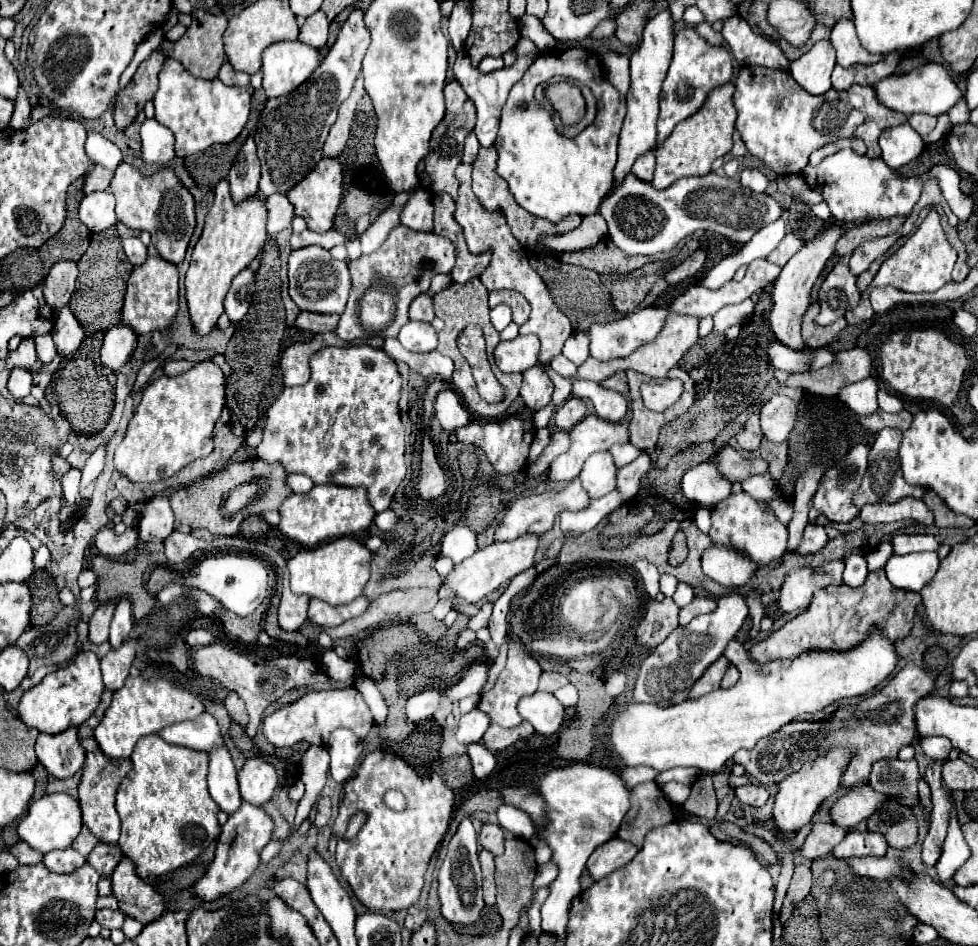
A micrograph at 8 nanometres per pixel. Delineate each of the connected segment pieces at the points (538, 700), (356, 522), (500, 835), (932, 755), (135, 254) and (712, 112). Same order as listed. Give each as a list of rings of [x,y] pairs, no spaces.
[[[533,693],[519,701],[519,715],[529,721],[539,735],[553,735],[565,719],[565,707],[553,693]]]
[[[315,485],[307,495],[289,495],[281,507],[279,507],[279,531],[301,545],[315,547],[323,541],[343,537],[343,535],[355,535],[365,531],[375,513],[371,505],[367,503],[367,491],[365,489],[351,489],[351,487],[339,487],[339,485]]]
[[[485,823],[481,833],[479,833],[479,843],[491,851],[493,855],[503,855],[505,851],[505,831],[501,825],[495,823]]]
[[[919,737],[921,749],[929,759],[947,759],[951,751],[951,743],[945,737]]]
[[[139,237],[123,239],[123,251],[133,265],[141,265],[147,259],[147,247],[139,241]]]
[[[733,83],[715,87],[715,91],[711,91],[711,95],[707,97],[707,103],[703,103],[703,107],[691,119],[679,123],[679,127],[675,127],[675,131],[665,139],[665,143],[655,149],[657,167],[655,167],[655,179],[651,183],[655,189],[667,189],[681,177],[711,173],[711,163],[717,157],[723,157],[731,151],[733,145],[731,135],[735,131],[735,119],[737,119],[733,93],[735,93]]]

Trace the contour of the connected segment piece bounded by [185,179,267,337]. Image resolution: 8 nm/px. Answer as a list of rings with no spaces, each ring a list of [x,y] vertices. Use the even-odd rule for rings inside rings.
[[[221,179],[215,185],[215,203],[205,217],[205,229],[193,249],[193,259],[185,275],[187,311],[193,331],[199,337],[207,335],[217,325],[217,319],[223,313],[223,299],[231,287],[233,277],[239,271],[243,271],[265,245],[267,239],[265,223],[267,223],[267,209],[261,199],[253,197],[243,201],[241,205],[235,205],[229,195],[227,179]]]

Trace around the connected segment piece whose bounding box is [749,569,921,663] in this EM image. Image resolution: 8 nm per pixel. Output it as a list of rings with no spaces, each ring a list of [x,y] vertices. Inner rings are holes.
[[[879,569],[869,573],[865,585],[859,589],[847,585],[819,589],[803,615],[785,623],[765,641],[753,645],[749,655],[759,663],[767,663],[779,657],[797,657],[807,649],[849,649],[855,643],[861,643],[873,625],[879,627],[889,639],[899,641],[911,631],[919,603],[921,595],[893,587],[885,575],[885,569]]]

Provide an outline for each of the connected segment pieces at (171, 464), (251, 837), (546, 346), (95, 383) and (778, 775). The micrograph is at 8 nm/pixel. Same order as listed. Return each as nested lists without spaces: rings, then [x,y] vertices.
[[[209,359],[175,377],[163,375],[143,389],[141,403],[129,421],[127,433],[115,451],[119,473],[139,483],[169,479],[187,463],[213,451],[213,427],[225,407],[223,371]]]
[[[243,803],[239,811],[235,811],[235,815],[229,815],[227,823],[221,825],[215,861],[211,863],[209,871],[191,887],[193,897],[203,899],[203,901],[215,901],[223,895],[229,895],[237,887],[241,887],[257,869],[259,853],[271,841],[271,833],[273,833],[271,817],[261,807]]]
[[[461,163],[455,169],[455,177],[459,179],[459,195],[455,201],[455,221],[461,225],[465,241],[469,245],[471,251],[493,251],[491,263],[485,267],[485,271],[479,275],[481,283],[487,287],[487,291],[495,291],[495,289],[515,289],[519,291],[531,305],[531,315],[529,321],[525,325],[521,325],[521,335],[537,335],[541,341],[541,351],[539,351],[539,363],[545,365],[551,361],[551,357],[555,357],[557,353],[561,353],[561,347],[565,343],[565,339],[573,333],[573,325],[567,319],[567,315],[563,315],[553,299],[551,293],[547,289],[547,285],[543,283],[543,279],[531,269],[529,265],[529,257],[523,251],[523,247],[519,245],[519,241],[511,235],[503,215],[497,213],[489,213],[485,211],[477,197],[471,191],[471,165]]]
[[[103,331],[93,333],[83,339],[75,355],[69,355],[61,361],[61,367],[55,371],[53,381],[47,387],[47,399],[55,407],[59,407],[61,415],[69,421],[73,431],[77,435],[95,435],[99,433],[105,425],[107,419],[111,417],[113,405],[115,405],[115,381],[117,373],[111,371],[109,367],[101,365],[99,351],[103,343]]]
[[[907,663],[889,683],[883,687],[879,693],[873,697],[865,699],[859,705],[847,705],[839,707],[839,711],[827,719],[827,721],[795,721],[785,725],[781,731],[767,735],[761,739],[751,751],[737,751],[733,755],[733,761],[743,765],[747,769],[747,775],[757,779],[761,785],[767,783],[781,783],[791,771],[799,771],[799,767],[815,759],[819,753],[823,755],[827,749],[835,745],[845,745],[845,747],[855,747],[857,755],[849,763],[847,771],[843,773],[841,785],[851,787],[857,781],[867,781],[871,773],[871,765],[877,759],[883,757],[897,757],[897,751],[905,745],[911,745],[915,737],[915,721],[913,721],[913,705],[921,699],[927,697],[929,691],[935,691],[935,677],[929,675],[923,667],[917,667],[913,663]]]

